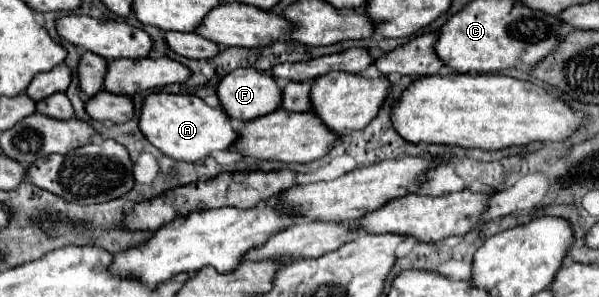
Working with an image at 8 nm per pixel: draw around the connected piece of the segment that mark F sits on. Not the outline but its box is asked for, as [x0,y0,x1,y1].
[217,67,283,121]

